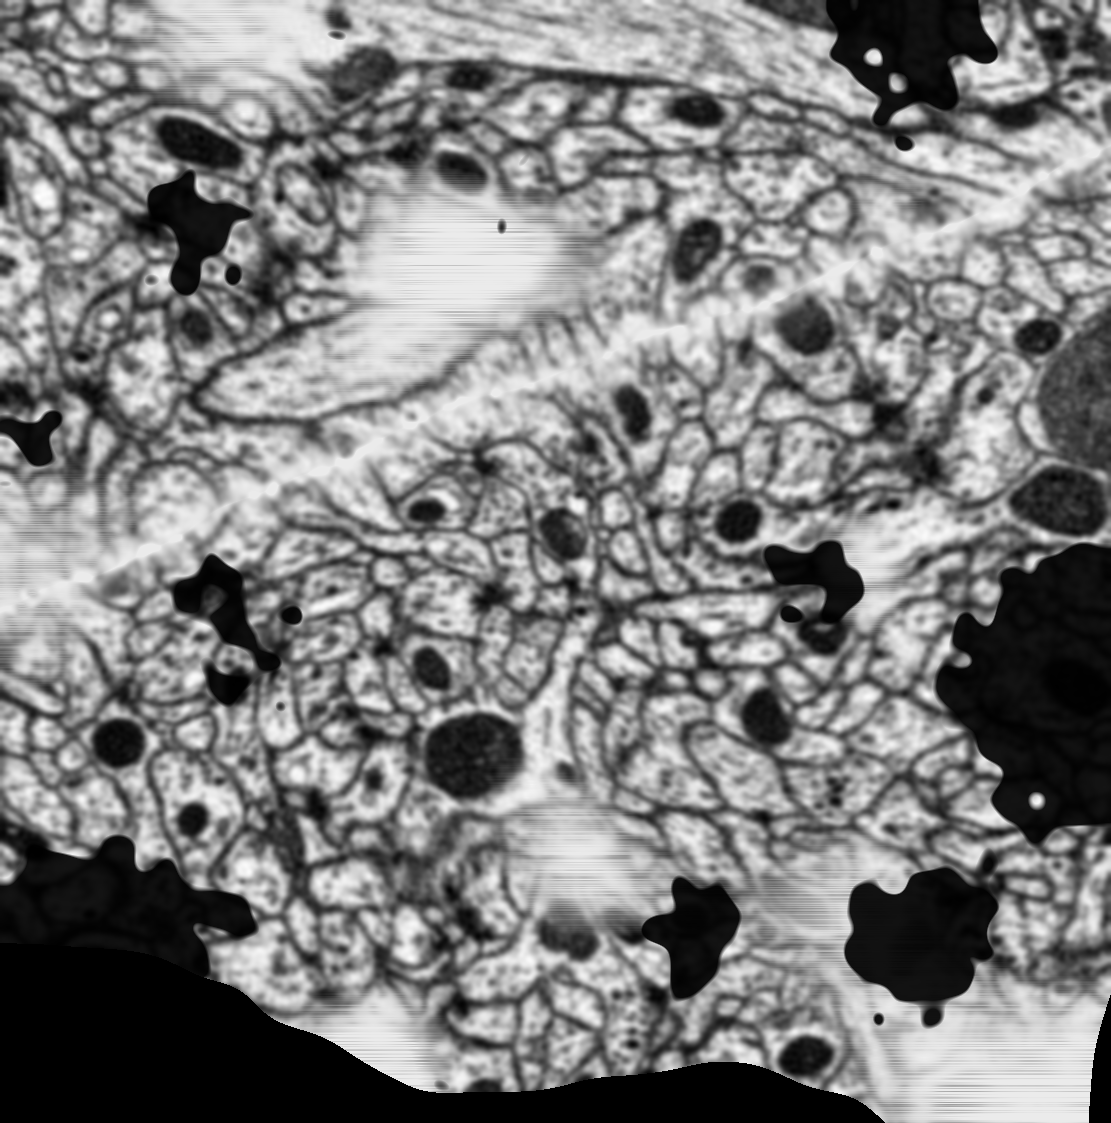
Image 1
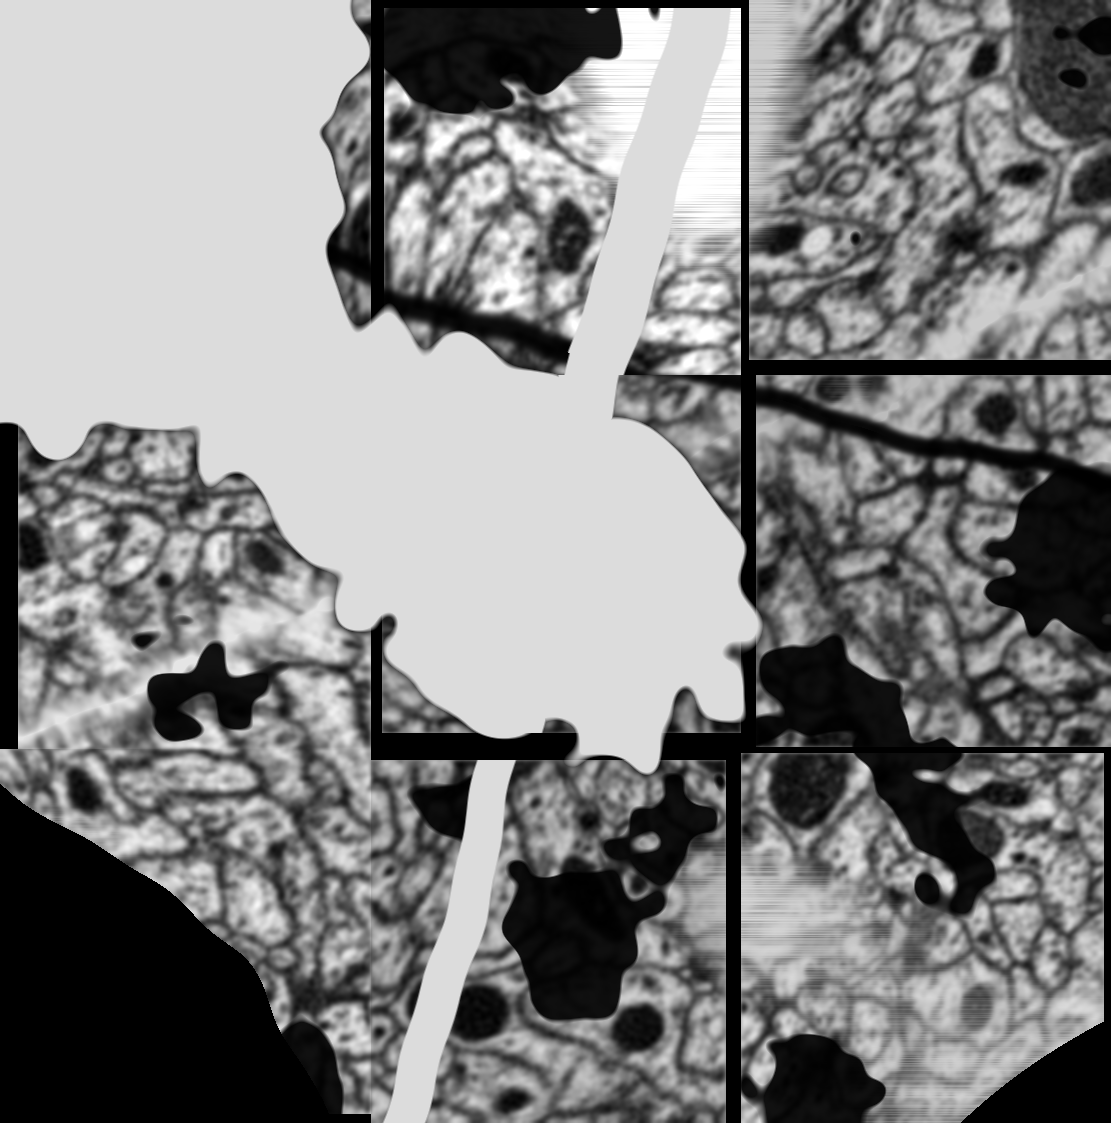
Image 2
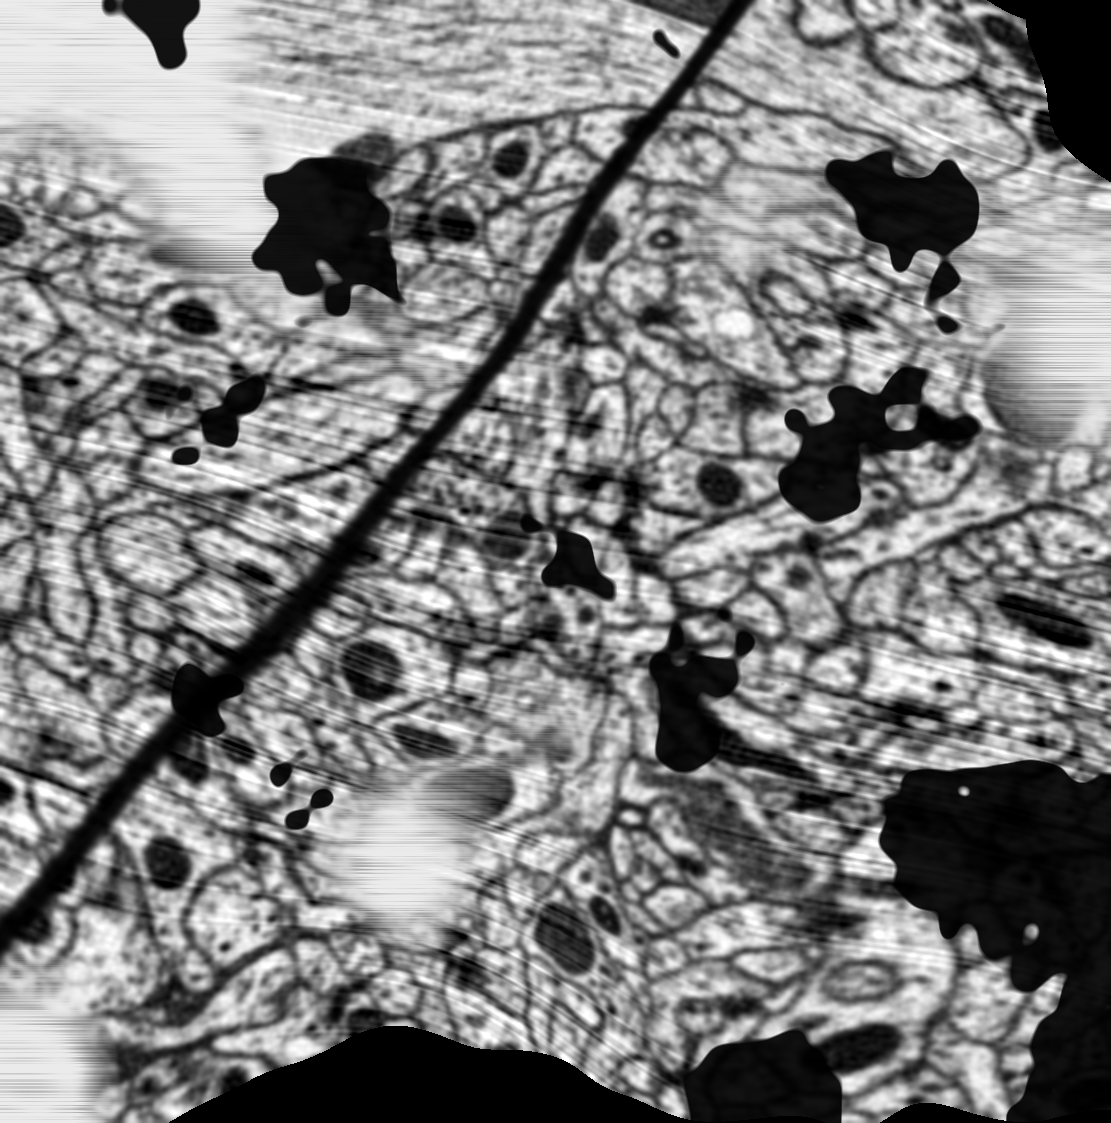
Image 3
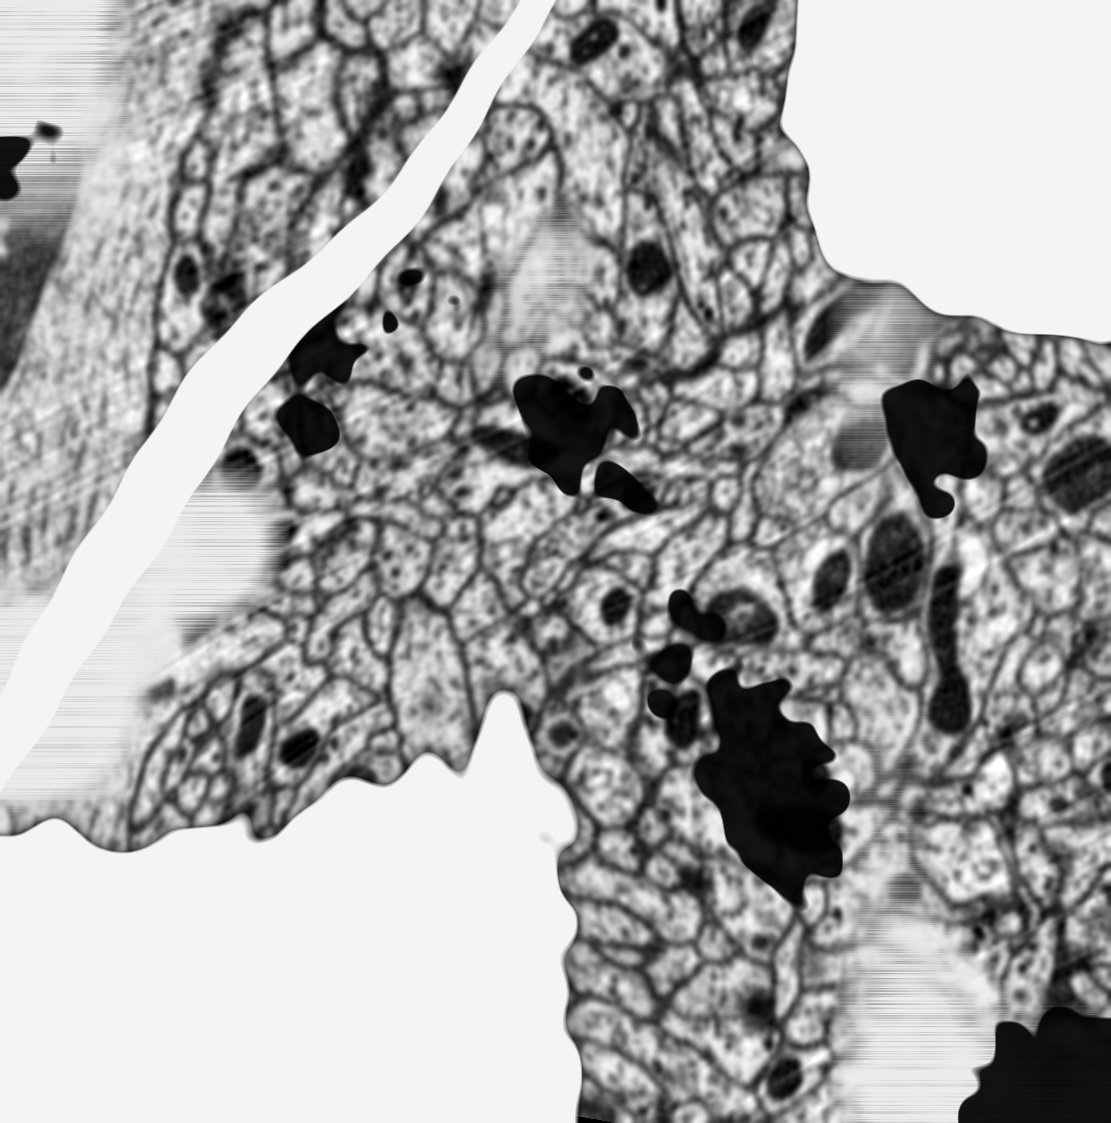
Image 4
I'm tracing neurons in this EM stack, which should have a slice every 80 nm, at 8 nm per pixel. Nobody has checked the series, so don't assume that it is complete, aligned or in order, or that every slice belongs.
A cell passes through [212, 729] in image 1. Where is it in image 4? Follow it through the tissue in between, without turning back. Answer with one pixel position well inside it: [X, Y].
[811, 902]

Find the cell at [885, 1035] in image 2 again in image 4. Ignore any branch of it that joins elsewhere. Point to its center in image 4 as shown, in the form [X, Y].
[1092, 740]

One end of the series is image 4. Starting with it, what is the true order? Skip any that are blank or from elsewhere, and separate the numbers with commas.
4, 3, 2, 1

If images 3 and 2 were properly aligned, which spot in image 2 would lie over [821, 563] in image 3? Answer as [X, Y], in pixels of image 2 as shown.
[1010, 387]

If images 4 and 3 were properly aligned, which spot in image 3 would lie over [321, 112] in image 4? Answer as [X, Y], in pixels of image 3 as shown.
[789, 204]

